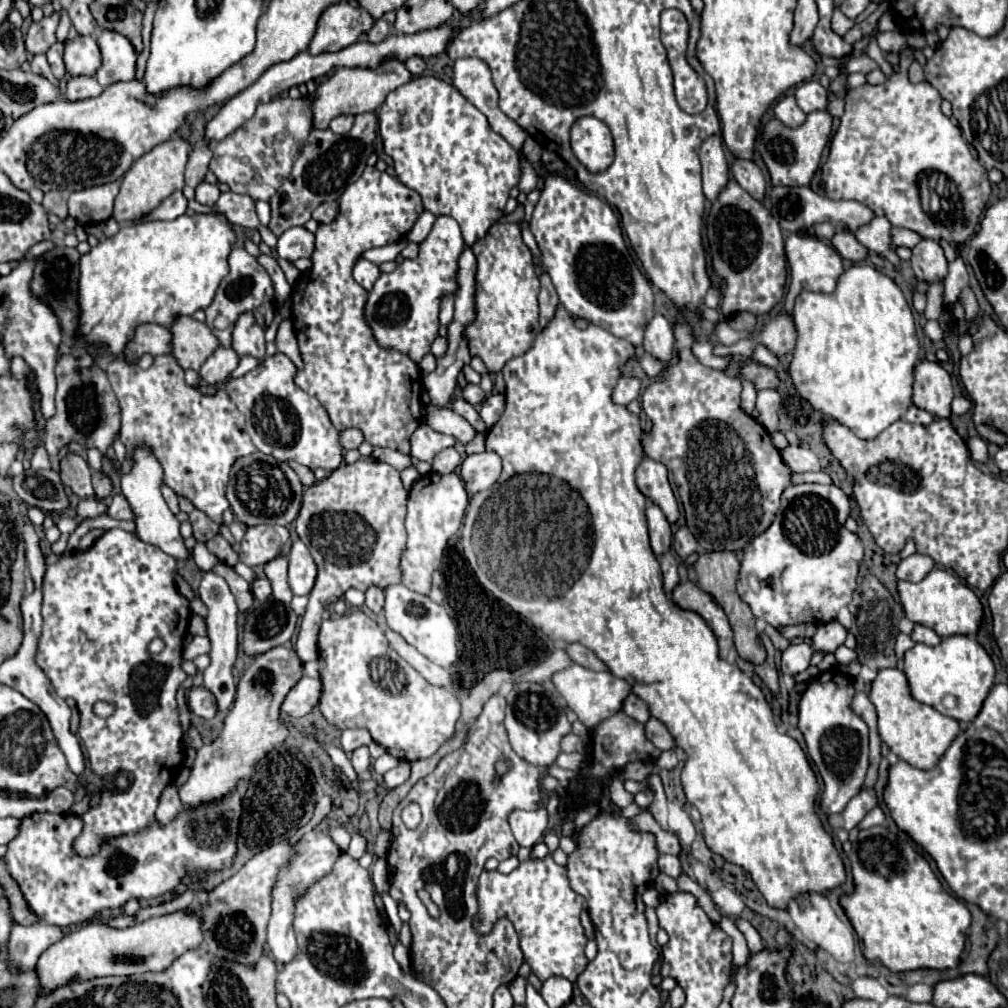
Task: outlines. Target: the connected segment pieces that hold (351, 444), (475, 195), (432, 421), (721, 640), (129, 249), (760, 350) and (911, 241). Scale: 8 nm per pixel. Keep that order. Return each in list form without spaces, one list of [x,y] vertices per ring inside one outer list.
[[[344,429],[344,431],[340,431],[340,445],[344,449],[358,449],[358,445],[362,441],[364,441],[364,435],[358,429]]]
[[[420,75],[404,83],[402,87],[388,93],[386,101],[378,109],[378,131],[382,137],[384,153],[392,157],[396,177],[402,185],[414,189],[424,203],[424,209],[432,215],[448,215],[458,221],[462,237],[472,247],[474,241],[482,239],[492,223],[504,215],[510,189],[520,181],[520,159],[518,153],[494,133],[488,119],[450,83],[434,77]]]
[[[428,405],[424,421],[436,431],[440,431],[444,435],[452,435],[462,445],[466,445],[472,439],[468,421],[462,419],[460,415],[456,415],[452,409],[438,409],[434,405]]]
[[[680,583],[674,593],[672,593],[672,601],[680,607],[680,609],[688,609],[698,613],[708,627],[712,629],[712,633],[718,639],[718,649],[720,649],[720,657],[726,659],[730,647],[732,647],[732,629],[728,623],[726,613],[722,611],[722,607],[706,593],[702,591],[696,583]]]
[[[180,215],[172,221],[142,221],[120,227],[114,237],[100,241],[80,257],[80,317],[72,349],[90,353],[94,357],[94,365],[98,365],[102,357],[122,355],[138,325],[156,323],[170,327],[180,315],[194,315],[194,311],[206,309],[212,303],[222,277],[228,273],[228,253],[232,247],[234,231],[224,215]]]
[[[756,345],[756,351],[754,351],[752,359],[766,365],[766,367],[776,367],[778,365],[778,357],[768,347],[762,347],[762,345]]]
[[[892,227],[892,247],[894,249],[898,249],[898,247],[912,249],[920,241],[922,241],[922,237],[918,233],[908,231],[908,229],[900,229],[900,227]]]

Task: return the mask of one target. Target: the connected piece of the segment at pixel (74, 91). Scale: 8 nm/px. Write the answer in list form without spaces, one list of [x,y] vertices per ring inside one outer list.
[[[78,75],[78,77],[70,77],[64,97],[66,97],[68,101],[80,101],[80,99],[98,97],[102,91],[104,91],[104,87],[96,81],[96,77]]]

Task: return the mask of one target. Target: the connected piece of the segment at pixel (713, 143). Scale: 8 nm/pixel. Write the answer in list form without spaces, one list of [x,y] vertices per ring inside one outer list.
[[[708,137],[700,147],[702,189],[708,201],[714,201],[728,183],[728,161],[720,137]]]

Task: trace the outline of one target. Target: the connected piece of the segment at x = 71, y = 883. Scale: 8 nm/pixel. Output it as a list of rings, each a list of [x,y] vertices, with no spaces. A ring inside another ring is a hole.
[[[234,789],[222,799],[202,803],[192,809],[182,807],[168,825],[160,825],[158,821],[154,821],[150,827],[146,827],[146,831],[138,831],[138,835],[118,835],[118,839],[102,843],[102,851],[98,851],[98,855],[82,859],[80,855],[74,855],[74,839],[82,833],[82,819],[78,815],[34,813],[22,819],[20,835],[8,843],[4,859],[12,879],[20,885],[20,891],[30,911],[38,917],[38,921],[68,927],[94,919],[103,909],[124,907],[126,901],[130,899],[144,901],[170,893],[180,885],[182,877],[186,877],[188,873],[216,873],[220,869],[230,869],[238,851],[236,839],[240,815],[242,815],[242,795],[238,789]]]

